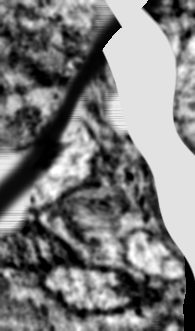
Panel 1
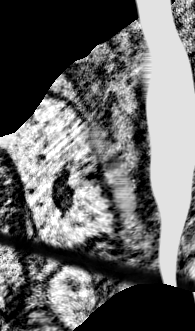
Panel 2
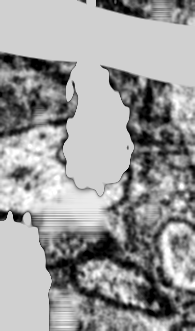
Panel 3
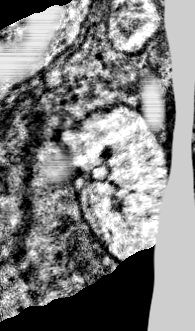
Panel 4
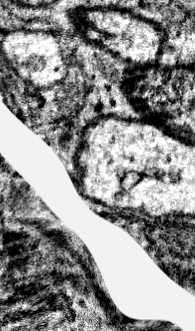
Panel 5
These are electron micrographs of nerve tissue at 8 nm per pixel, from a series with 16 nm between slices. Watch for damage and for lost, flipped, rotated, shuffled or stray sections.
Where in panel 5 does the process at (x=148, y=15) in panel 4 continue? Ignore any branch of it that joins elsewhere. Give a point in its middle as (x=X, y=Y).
(x=32, y=53)

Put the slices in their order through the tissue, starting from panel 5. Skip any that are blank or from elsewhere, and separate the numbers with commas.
5, 4, 3, 2, 1

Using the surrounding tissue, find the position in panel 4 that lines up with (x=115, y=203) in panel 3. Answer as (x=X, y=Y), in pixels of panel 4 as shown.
(x=132, y=107)

